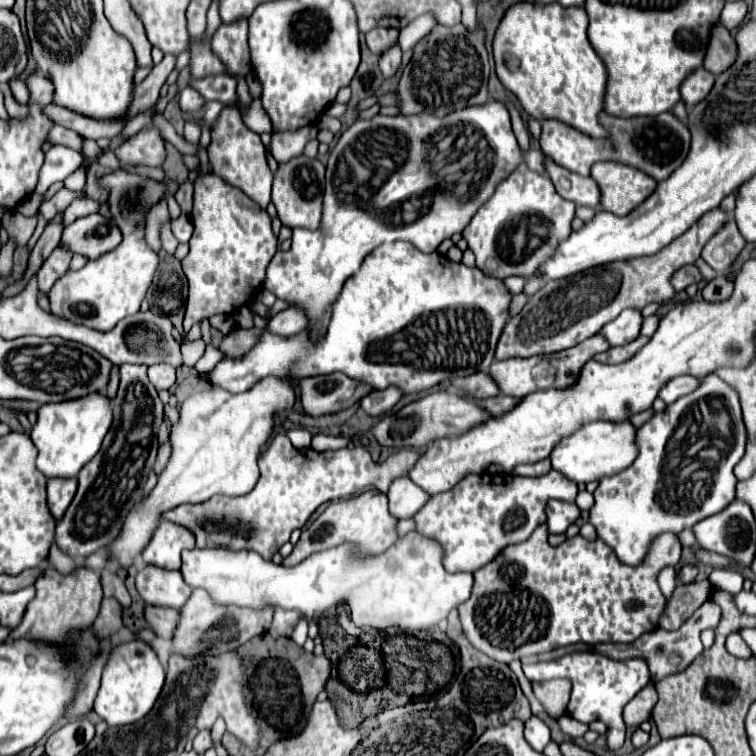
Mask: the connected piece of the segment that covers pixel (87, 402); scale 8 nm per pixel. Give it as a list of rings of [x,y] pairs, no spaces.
[[[88,395],[76,401],[48,403],[38,409],[38,421],[32,427],[32,441],[38,449],[36,467],[48,477],[78,477],[82,467],[100,451],[102,439],[108,433],[112,423],[110,399],[104,395]]]

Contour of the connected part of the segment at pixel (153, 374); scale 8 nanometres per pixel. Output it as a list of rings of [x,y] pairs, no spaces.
[[[160,363],[160,365],[152,365],[148,367],[148,379],[156,389],[170,389],[176,381],[176,371],[174,367]]]

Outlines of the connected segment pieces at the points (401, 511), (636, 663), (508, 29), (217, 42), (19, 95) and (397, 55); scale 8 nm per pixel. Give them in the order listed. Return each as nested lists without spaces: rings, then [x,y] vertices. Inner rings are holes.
[[[398,477],[388,491],[390,513],[394,519],[410,519],[428,499],[430,495],[414,485],[408,477]]]
[[[570,653],[548,663],[524,665],[524,675],[534,681],[552,681],[552,679],[570,679],[572,693],[566,713],[574,719],[589,724],[593,721],[604,721],[608,725],[608,747],[620,749],[624,745],[626,725],[623,720],[625,705],[650,683],[648,667],[642,659],[612,661],[600,653]]]
[[[516,3],[506,11],[494,37],[496,73],[530,117],[538,121],[556,119],[588,137],[606,139],[610,135],[598,115],[604,111],[608,71],[590,45],[586,29],[588,17],[584,7]]]
[[[242,19],[232,25],[220,25],[212,39],[212,51],[216,53],[216,57],[222,59],[228,75],[248,75],[252,67],[246,21]]]
[[[12,79],[8,85],[10,85],[10,89],[12,89],[14,99],[16,99],[20,105],[28,105],[28,103],[30,103],[30,91],[28,91],[28,87],[26,87],[24,81]]]
[[[392,47],[388,53],[384,53],[380,57],[380,69],[382,69],[386,79],[392,79],[396,75],[396,71],[400,69],[400,65],[402,65],[402,51],[400,51],[400,47]]]

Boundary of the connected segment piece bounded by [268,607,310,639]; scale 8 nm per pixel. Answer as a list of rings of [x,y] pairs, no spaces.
[[[276,607],[276,609],[274,609],[274,621],[272,621],[272,627],[270,627],[268,633],[270,633],[274,639],[278,639],[280,635],[292,637],[292,631],[294,631],[294,627],[298,625],[300,619],[310,621],[306,615],[300,615],[298,611],[284,611],[282,607]]]

